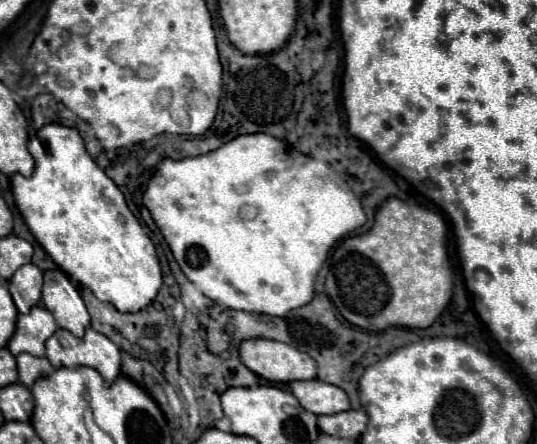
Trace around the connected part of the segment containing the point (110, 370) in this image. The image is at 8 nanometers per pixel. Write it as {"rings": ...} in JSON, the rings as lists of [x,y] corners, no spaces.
{"rings":[[[57,329],[53,337],[45,343],[47,359],[55,367],[79,367],[87,365],[97,369],[105,381],[113,381],[119,377],[121,351],[119,347],[107,339],[103,333],[95,329],[87,329],[81,339],[71,335],[67,329]]]}

